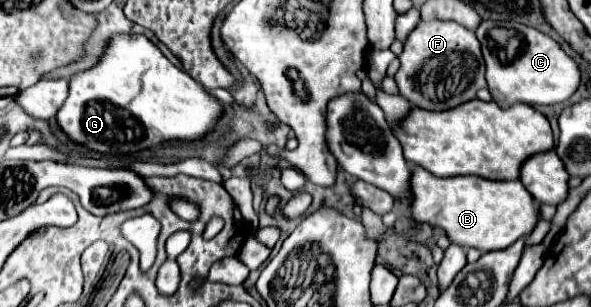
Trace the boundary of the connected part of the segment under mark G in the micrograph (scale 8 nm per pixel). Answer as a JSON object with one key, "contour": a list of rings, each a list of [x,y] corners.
{"contour":[[[113,35],[99,61],[85,71],[77,71],[69,79],[69,97],[59,111],[59,127],[75,141],[99,153],[135,153],[167,139],[199,139],[213,131],[221,105],[207,93],[203,85],[193,81],[185,71],[177,69],[161,49],[145,35]]]}

